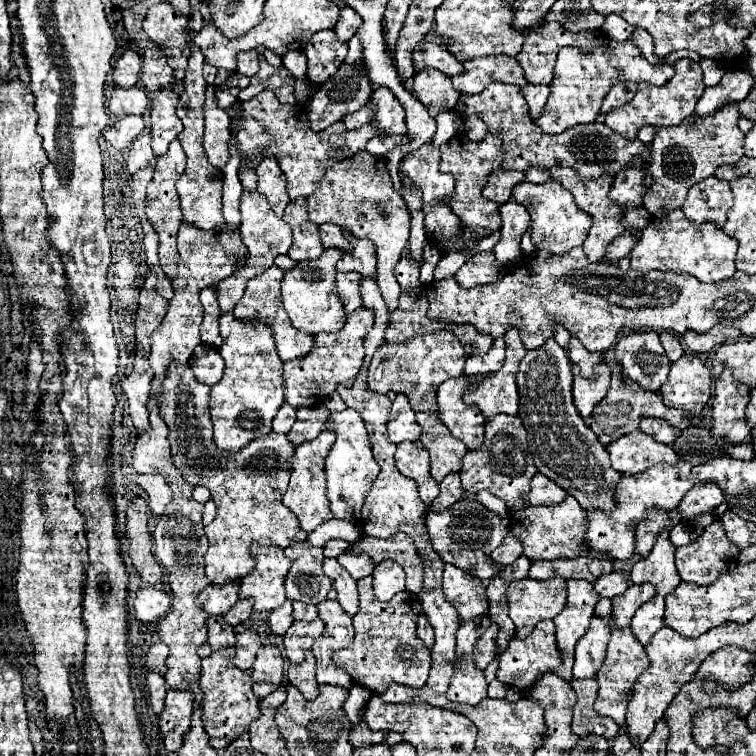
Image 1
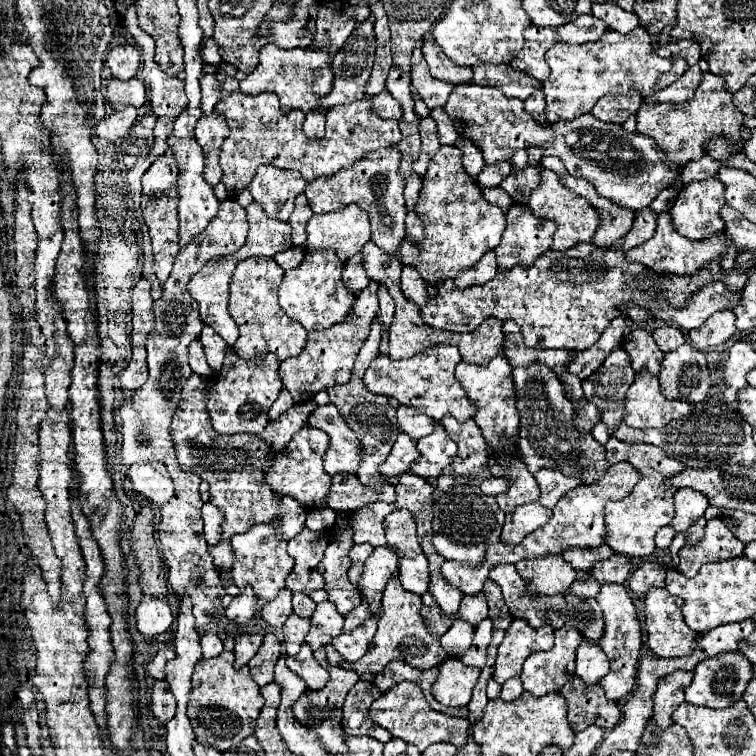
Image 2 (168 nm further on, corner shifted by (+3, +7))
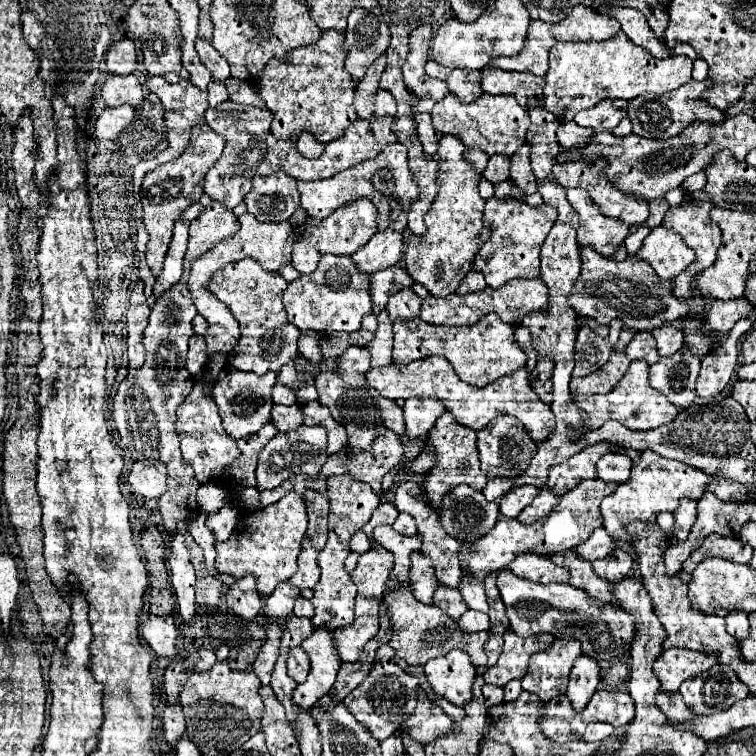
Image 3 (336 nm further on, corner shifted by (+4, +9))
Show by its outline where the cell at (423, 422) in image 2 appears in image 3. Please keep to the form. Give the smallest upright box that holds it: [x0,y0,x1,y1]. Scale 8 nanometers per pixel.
[404,396,446,438]

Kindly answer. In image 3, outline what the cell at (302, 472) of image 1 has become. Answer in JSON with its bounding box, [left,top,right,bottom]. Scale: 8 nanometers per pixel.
[256,426,328,490]

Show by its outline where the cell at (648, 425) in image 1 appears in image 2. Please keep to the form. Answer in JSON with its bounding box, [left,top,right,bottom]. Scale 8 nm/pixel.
[625,372,690,428]

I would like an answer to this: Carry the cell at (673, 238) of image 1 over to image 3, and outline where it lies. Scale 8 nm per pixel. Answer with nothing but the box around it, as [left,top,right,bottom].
[638,226,694,280]

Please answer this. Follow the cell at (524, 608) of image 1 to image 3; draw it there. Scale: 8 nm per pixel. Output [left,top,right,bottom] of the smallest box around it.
[508,554,568,582]

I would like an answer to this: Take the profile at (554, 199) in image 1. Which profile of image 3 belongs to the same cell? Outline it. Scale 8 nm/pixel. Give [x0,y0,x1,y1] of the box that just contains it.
[566,188,630,256]

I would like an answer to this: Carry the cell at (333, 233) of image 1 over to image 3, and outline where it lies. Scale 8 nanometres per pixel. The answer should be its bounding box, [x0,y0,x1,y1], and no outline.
[292,198,378,274]

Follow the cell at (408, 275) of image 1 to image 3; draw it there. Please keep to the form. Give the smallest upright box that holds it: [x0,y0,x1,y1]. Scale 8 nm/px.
[386,288,422,322]

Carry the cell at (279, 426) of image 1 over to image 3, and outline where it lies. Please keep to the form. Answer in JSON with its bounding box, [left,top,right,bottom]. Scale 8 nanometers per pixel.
[272,382,296,406]

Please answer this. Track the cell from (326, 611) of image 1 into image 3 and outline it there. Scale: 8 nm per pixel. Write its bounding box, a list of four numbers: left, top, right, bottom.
[292,630,342,710]

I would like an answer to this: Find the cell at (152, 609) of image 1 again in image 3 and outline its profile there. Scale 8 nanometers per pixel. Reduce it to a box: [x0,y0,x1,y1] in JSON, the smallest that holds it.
[142,614,178,658]

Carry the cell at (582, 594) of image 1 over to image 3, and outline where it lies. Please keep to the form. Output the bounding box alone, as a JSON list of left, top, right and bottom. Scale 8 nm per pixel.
[522,640,580,702]

